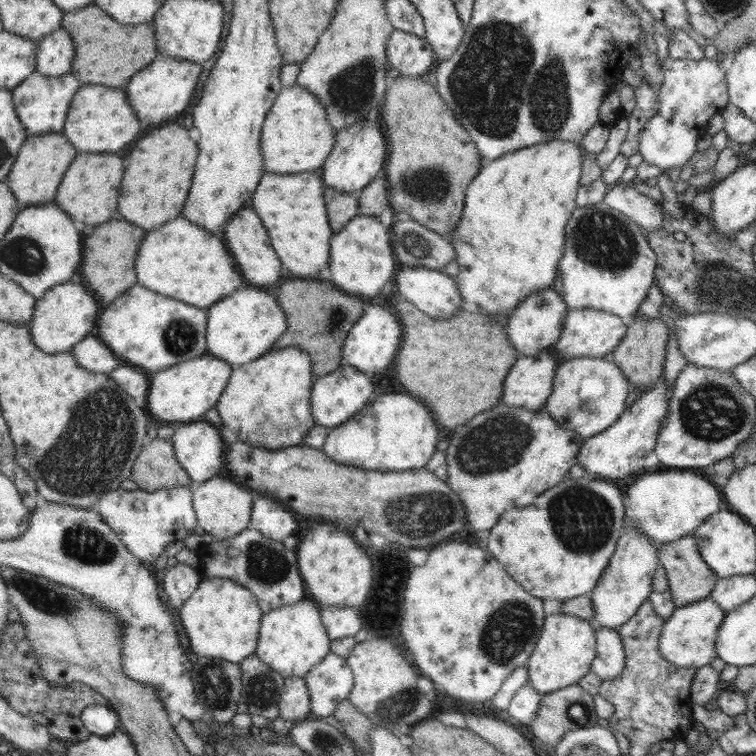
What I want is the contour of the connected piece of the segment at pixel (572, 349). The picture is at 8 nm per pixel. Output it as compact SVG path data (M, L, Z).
M574 309L566 313L560 338L554 346L558 356L562 360L573 358L603 358L610 356L611 352L620 344L622 337L626 334L627 320L615 314L594 309Z

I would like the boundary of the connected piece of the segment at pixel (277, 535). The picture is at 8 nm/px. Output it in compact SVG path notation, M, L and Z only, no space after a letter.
M262 494L253 500L252 512L250 516L250 527L260 531L266 538L283 542L288 536L294 534L298 526L298 522L294 520L294 516L288 512L284 506L274 498L264 498Z

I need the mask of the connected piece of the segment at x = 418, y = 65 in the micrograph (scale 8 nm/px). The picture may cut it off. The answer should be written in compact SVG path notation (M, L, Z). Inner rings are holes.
M394 30L386 50L388 65L401 75L420 77L431 71L433 48L425 37Z

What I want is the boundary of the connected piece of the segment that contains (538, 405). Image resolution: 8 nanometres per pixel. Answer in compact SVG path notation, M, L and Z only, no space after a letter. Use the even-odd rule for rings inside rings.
M546 348L536 356L518 356L504 382L502 404L508 408L542 411L554 386L556 360Z

